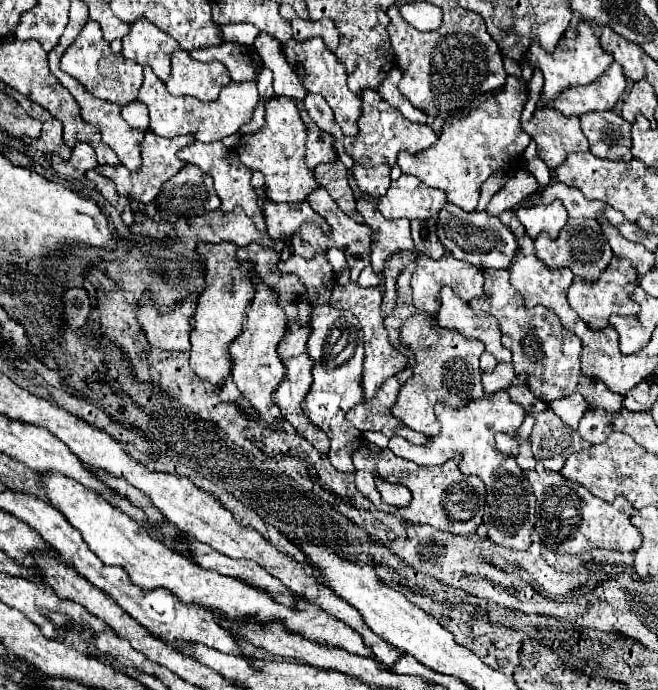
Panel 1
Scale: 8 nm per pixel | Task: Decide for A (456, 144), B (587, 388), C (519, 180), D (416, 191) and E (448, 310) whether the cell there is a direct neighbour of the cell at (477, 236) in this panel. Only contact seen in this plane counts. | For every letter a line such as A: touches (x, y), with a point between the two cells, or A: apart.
A: touches (460, 207)
B: touches (495, 268)
C: touches (490, 215)
D: touches (440, 209)
E: apart

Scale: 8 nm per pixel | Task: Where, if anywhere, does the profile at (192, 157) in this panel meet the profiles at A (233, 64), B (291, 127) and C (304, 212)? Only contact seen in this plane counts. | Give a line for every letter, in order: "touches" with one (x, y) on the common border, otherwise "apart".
A: apart
B: touches (241, 161)
C: touches (264, 219)

